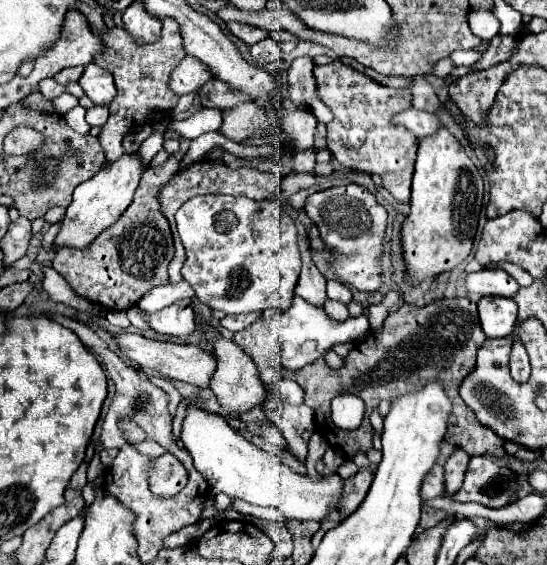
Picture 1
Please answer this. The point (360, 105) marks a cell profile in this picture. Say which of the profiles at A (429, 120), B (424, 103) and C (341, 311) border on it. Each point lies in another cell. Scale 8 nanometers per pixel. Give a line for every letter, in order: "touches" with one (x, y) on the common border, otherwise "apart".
A: touches (404, 126)
B: touches (411, 97)
C: apart

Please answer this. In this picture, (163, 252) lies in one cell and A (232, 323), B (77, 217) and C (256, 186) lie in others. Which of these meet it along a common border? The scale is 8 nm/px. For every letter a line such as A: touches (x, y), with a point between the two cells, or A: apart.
A: apart
B: touches (114, 222)
C: touches (159, 203)

